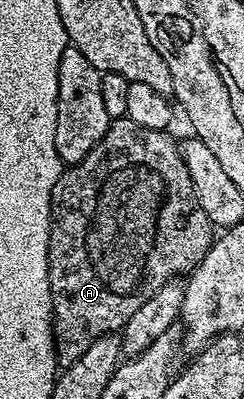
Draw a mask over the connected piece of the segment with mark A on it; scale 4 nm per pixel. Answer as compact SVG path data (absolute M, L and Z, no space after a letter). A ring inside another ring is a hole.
M127 118L114 119L109 125L107 134L103 134L101 141L91 150L91 154L87 154L87 158L83 158L78 164L66 167L61 173L59 182L55 182L55 190L51 194L49 219L49 285L53 295L53 315L56 320L55 347L62 365L74 364L83 354L83 350L91 346L91 342L110 334L120 333L131 318L131 314L135 314L135 310L139 310L139 306L143 306L147 298L154 296L164 284L170 283L174 278L192 273L197 263L209 253L209 247L215 239L215 226L197 201L191 174L181 157L178 141L173 141L169 134L165 130L147 130Z

